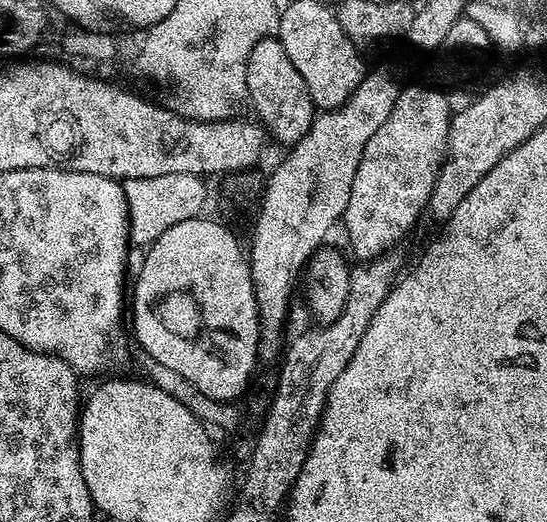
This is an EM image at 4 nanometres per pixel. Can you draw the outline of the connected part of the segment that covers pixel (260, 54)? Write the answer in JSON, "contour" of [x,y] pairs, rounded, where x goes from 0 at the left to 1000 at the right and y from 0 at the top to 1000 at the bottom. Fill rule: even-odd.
{"contour":[[[508,71],[479,75],[463,86],[452,126],[452,188],[473,218],[472,234],[494,261],[497,255],[506,272],[523,278],[550,270],[550,262],[565,255],[580,218],[576,195],[565,186],[565,170],[558,170],[550,140],[543,140],[536,117],[528,117],[528,102],[521,102],[521,86],[514,86]]]}

